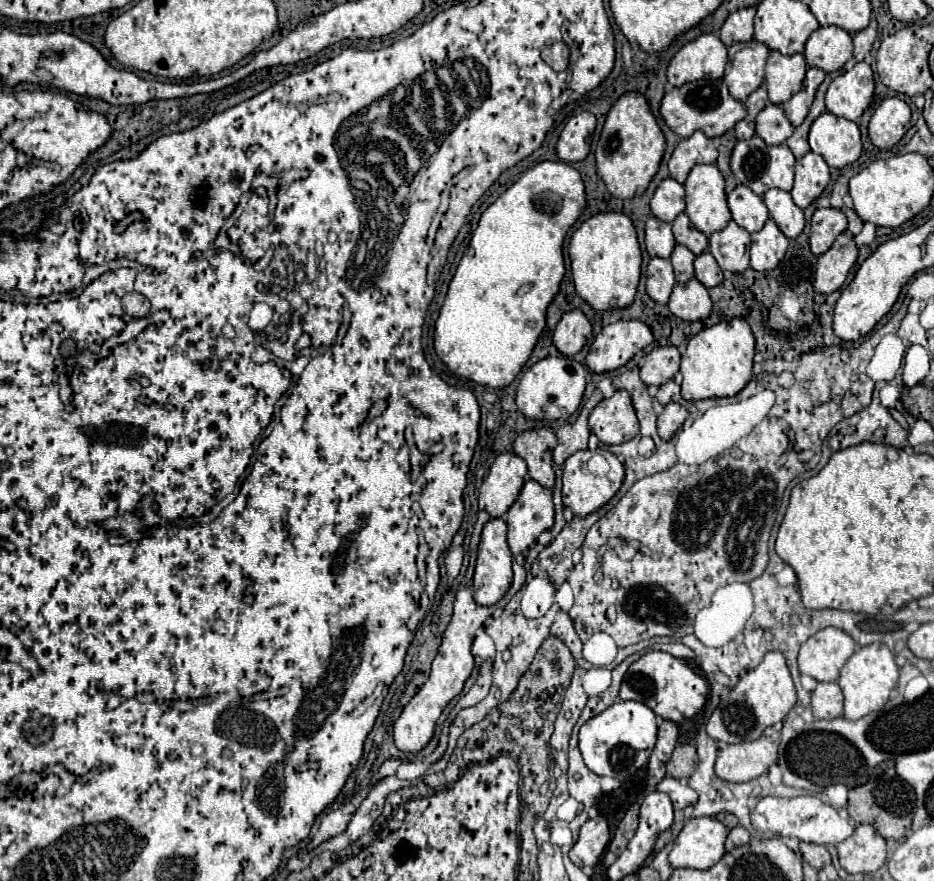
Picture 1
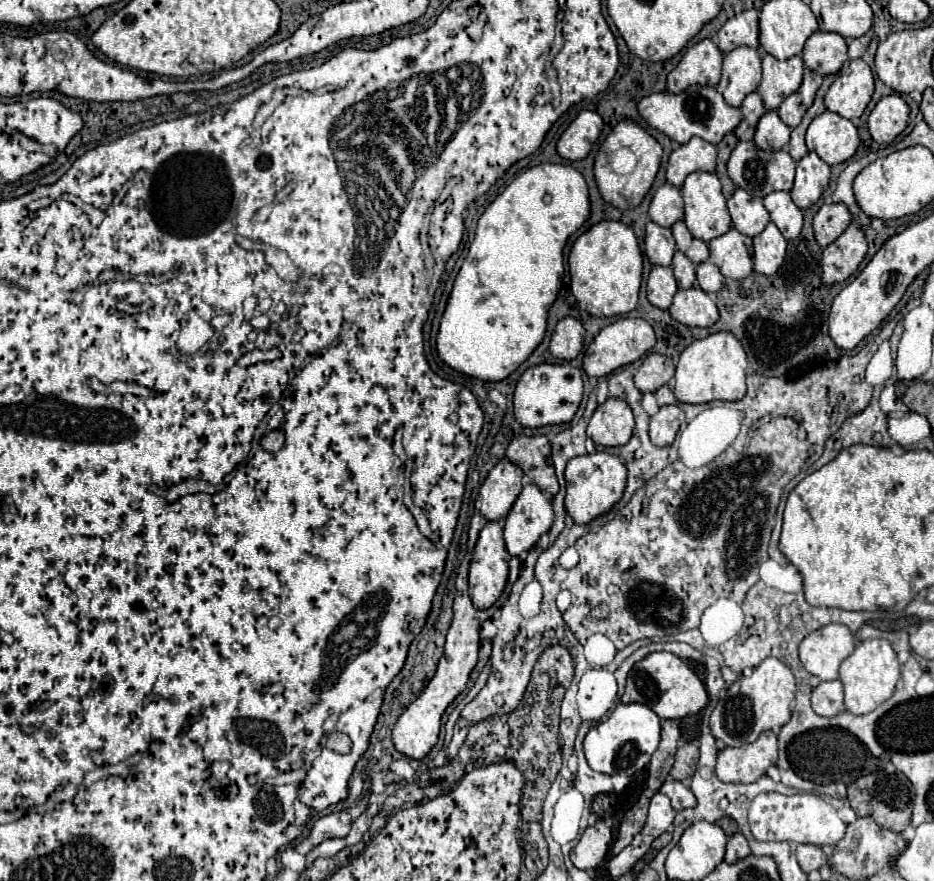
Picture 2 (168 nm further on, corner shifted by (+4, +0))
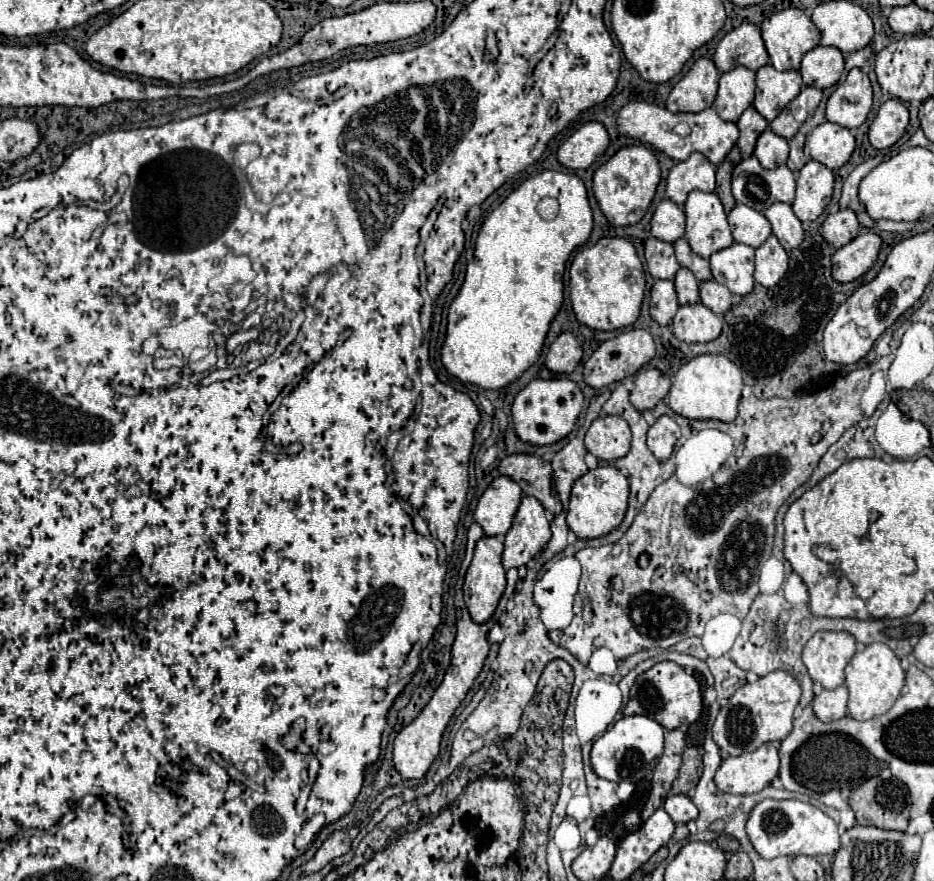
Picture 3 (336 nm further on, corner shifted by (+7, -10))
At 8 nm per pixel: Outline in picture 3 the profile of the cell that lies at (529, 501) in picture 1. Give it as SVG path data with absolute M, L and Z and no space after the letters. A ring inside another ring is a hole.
M523 496L513 526L505 536L503 550L505 570L527 564L535 554L539 554L547 546L549 540L551 530L545 518L545 508L537 498Z

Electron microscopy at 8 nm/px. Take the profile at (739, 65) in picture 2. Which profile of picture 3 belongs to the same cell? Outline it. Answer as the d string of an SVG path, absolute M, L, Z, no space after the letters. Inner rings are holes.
M743 66L721 74L719 92L713 102L715 112L727 120L737 122L739 116L753 104L755 96L755 72Z

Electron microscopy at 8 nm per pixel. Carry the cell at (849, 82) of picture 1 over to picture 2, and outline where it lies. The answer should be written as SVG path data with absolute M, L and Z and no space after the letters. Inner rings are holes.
M850 60L848 70L838 74L826 92L824 104L842 118L856 120L862 116L874 92L874 76L864 60Z

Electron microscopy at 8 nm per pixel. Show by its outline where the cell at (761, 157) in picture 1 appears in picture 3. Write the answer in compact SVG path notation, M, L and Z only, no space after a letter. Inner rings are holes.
M749 156L733 170L733 196L739 204L757 212L765 212L775 202L793 204L793 172L785 164L775 170L765 170L755 156Z

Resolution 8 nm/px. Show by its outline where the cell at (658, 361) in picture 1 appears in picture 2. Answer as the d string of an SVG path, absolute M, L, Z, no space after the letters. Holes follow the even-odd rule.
M648 354L634 376L634 384L640 392L656 392L660 386L668 384L672 376L674 376L674 364L668 356Z

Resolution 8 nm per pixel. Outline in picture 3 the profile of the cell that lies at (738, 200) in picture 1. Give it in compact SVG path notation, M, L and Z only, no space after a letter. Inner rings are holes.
M737 204L729 214L729 226L735 242L759 248L771 234L771 222L757 210Z

